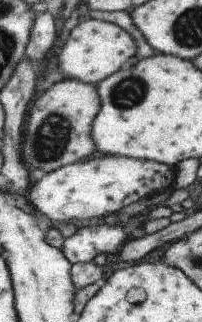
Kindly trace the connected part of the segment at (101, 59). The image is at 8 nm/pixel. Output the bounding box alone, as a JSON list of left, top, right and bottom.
[59,19,137,84]

